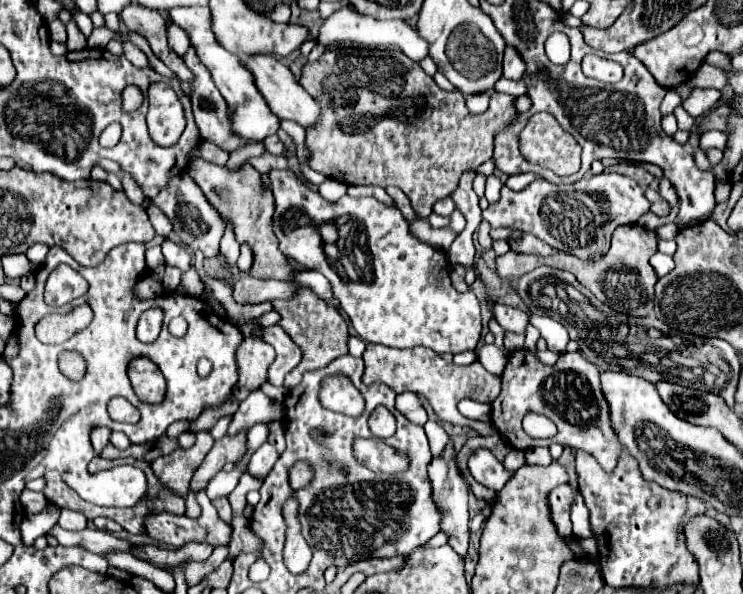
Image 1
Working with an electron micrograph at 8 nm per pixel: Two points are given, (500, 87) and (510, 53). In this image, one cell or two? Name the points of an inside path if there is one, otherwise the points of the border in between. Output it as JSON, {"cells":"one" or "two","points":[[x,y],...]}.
{"cells":"two","points":[[502,76],[504,78],[515,81],[522,80]]}

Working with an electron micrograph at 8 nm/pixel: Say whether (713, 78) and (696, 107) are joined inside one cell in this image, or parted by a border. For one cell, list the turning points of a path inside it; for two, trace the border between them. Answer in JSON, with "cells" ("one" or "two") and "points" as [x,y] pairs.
{"cells":"two","points":[[682,100],[686,100],[692,88],[707,88],[720,90]]}

